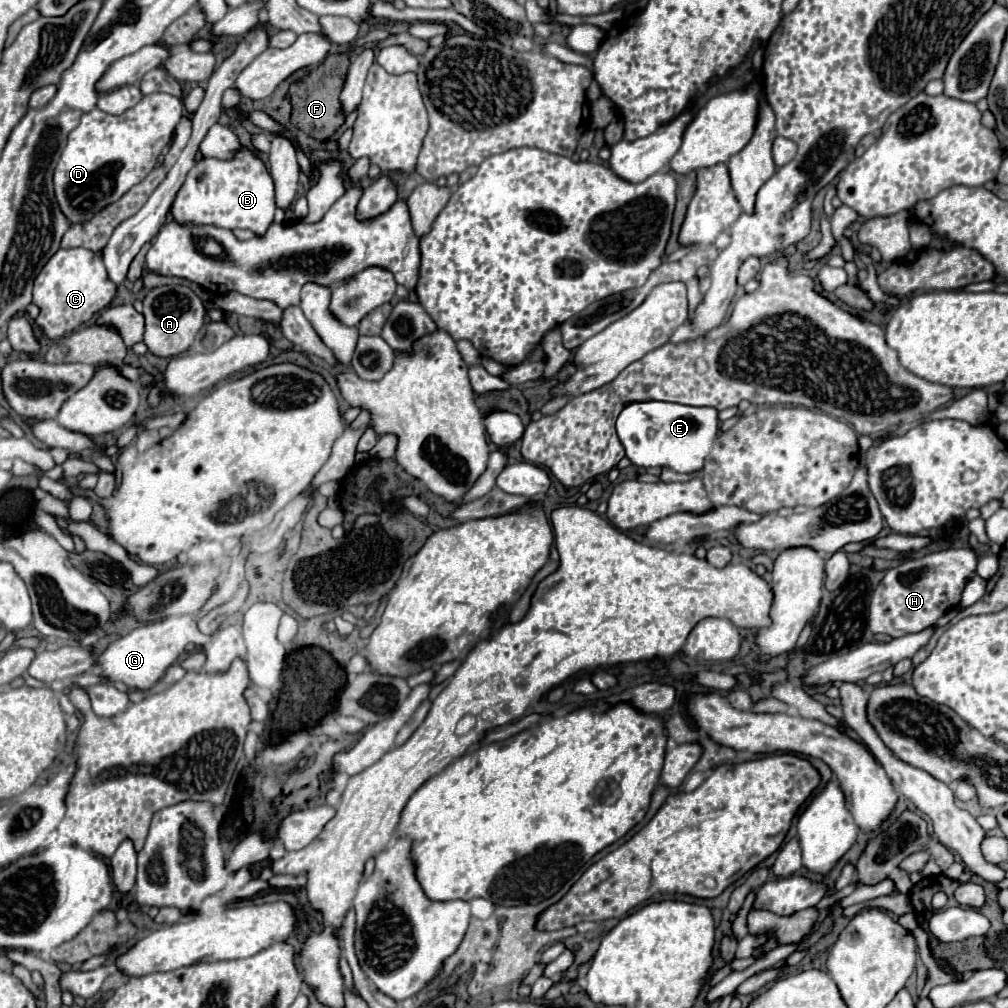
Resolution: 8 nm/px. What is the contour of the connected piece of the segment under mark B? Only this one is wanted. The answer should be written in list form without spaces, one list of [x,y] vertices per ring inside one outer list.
[[[242,146],[228,160],[200,158],[188,172],[184,186],[174,198],[170,214],[178,224],[194,226],[218,226],[218,228],[248,228],[256,234],[264,234],[272,224],[276,212],[274,180],[260,160],[256,150]]]

